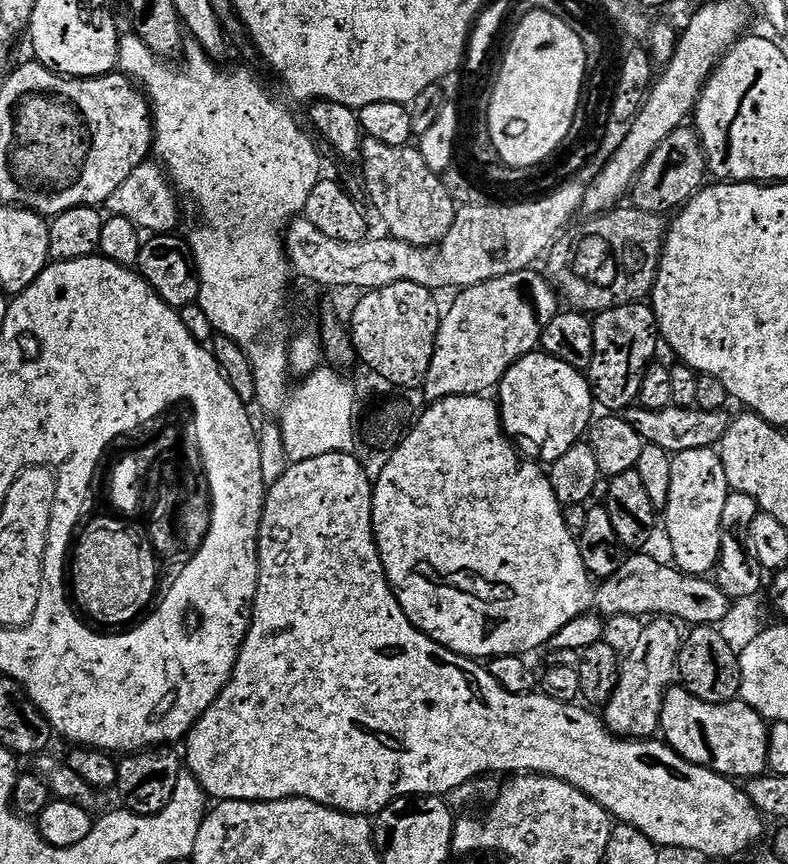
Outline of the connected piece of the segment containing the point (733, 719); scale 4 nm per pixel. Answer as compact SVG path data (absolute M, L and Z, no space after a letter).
M682 686L669 687L660 711L660 734L665 744L688 763L709 768L731 780L749 780L763 775L767 769L769 727L762 716L739 698L724 704L704 703Z

